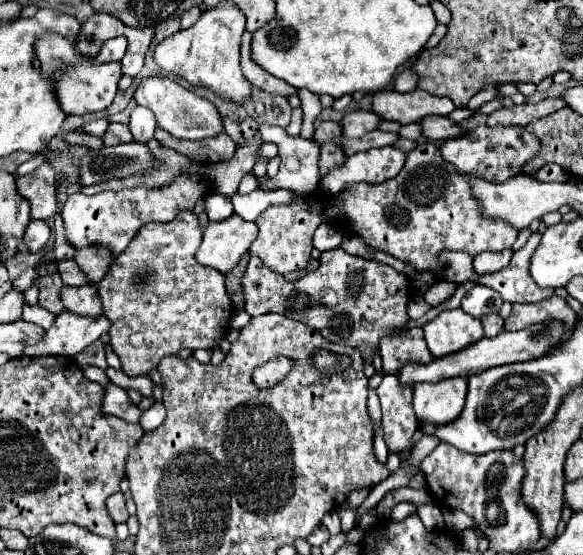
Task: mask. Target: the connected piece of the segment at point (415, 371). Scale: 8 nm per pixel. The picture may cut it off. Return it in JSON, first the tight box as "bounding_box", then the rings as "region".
{"bounding_box":[399,322,563,388],"region":[[[545,322],[545,324],[533,324],[525,330],[519,332],[501,332],[495,338],[481,338],[479,342],[443,356],[443,358],[433,358],[427,366],[425,364],[417,364],[417,362],[407,362],[401,370],[399,370],[399,382],[407,388],[413,388],[419,382],[439,382],[445,378],[455,378],[455,376],[473,376],[479,374],[487,368],[493,366],[503,366],[503,364],[511,364],[511,362],[525,362],[525,360],[533,360],[539,358],[547,352],[547,348],[557,342],[563,336],[563,322]]]}

